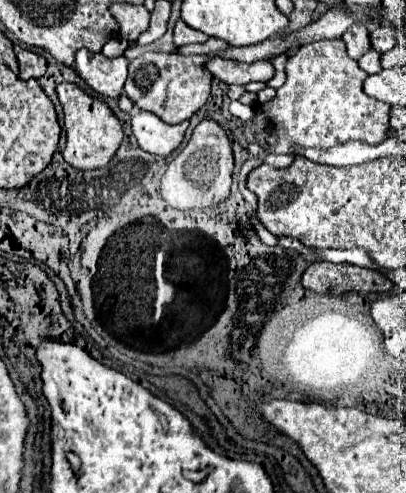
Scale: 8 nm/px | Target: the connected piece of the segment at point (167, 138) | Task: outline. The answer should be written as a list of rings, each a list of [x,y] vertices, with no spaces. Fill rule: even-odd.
[[[136,112],[130,122],[132,134],[136,136],[140,148],[156,156],[170,156],[182,144],[184,132],[188,128],[188,122],[172,126],[146,112]]]

